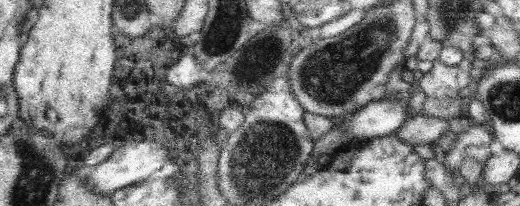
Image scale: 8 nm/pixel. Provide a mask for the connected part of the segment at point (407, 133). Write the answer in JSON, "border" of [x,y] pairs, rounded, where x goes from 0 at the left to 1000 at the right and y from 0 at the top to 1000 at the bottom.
{"border":[[[794,568],[787,578],[763,646],[775,694],[783,704],[833,704],[844,684],[863,636],[863,587],[860,578],[837,578],[837,568]]]}

